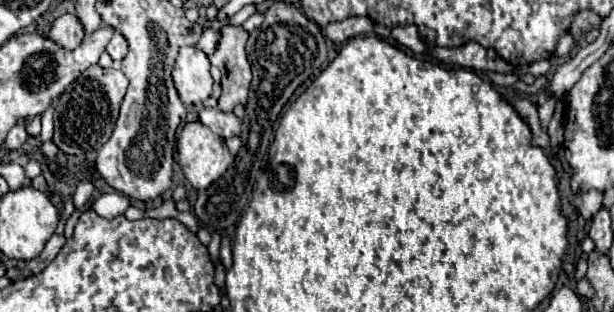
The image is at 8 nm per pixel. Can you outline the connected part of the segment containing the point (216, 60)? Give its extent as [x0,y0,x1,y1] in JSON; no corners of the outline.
[208,26,252,112]

